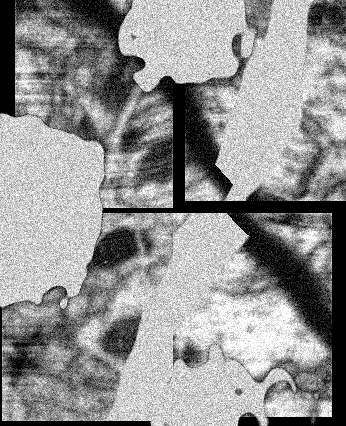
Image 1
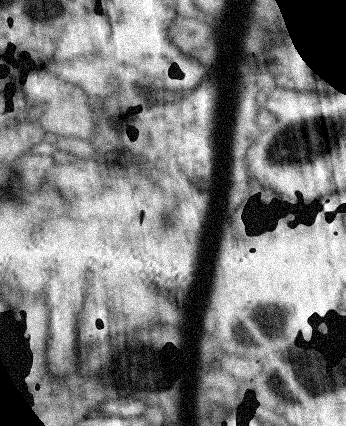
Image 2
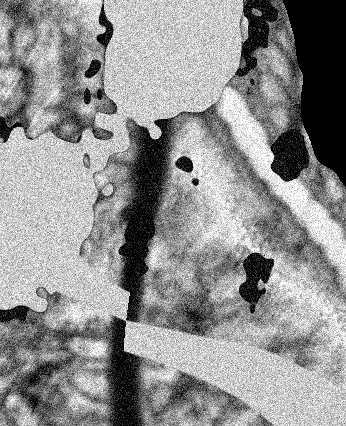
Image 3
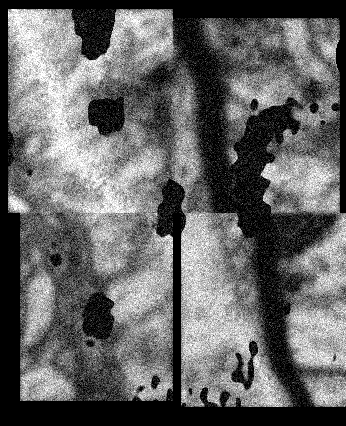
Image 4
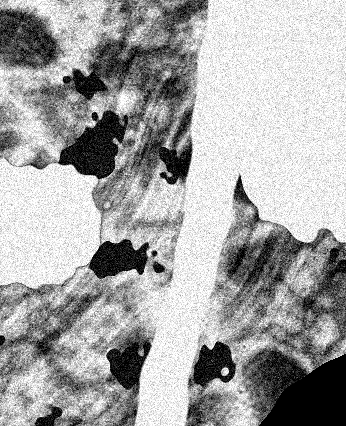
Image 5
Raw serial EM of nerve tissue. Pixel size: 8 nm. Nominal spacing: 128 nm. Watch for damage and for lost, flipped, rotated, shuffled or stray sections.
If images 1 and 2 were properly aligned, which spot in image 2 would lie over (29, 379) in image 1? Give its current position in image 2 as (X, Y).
(209, 417)

